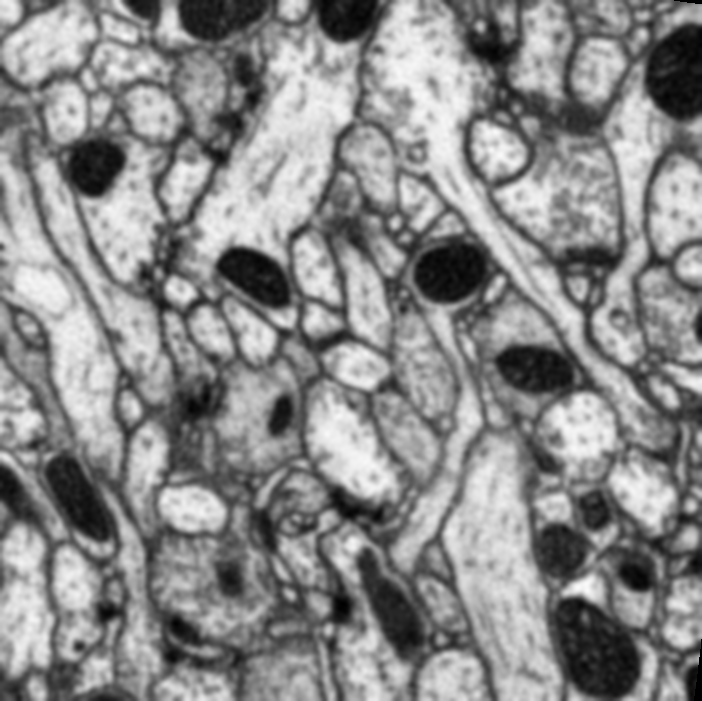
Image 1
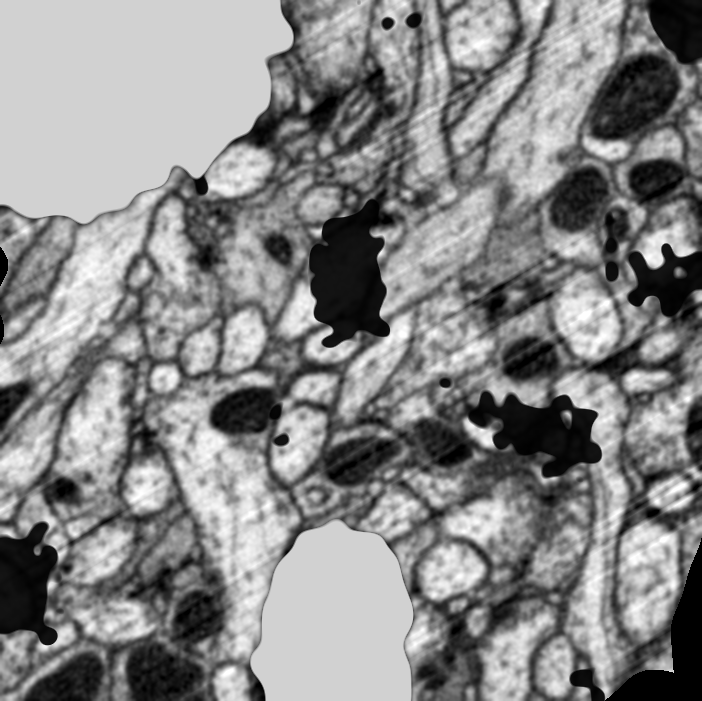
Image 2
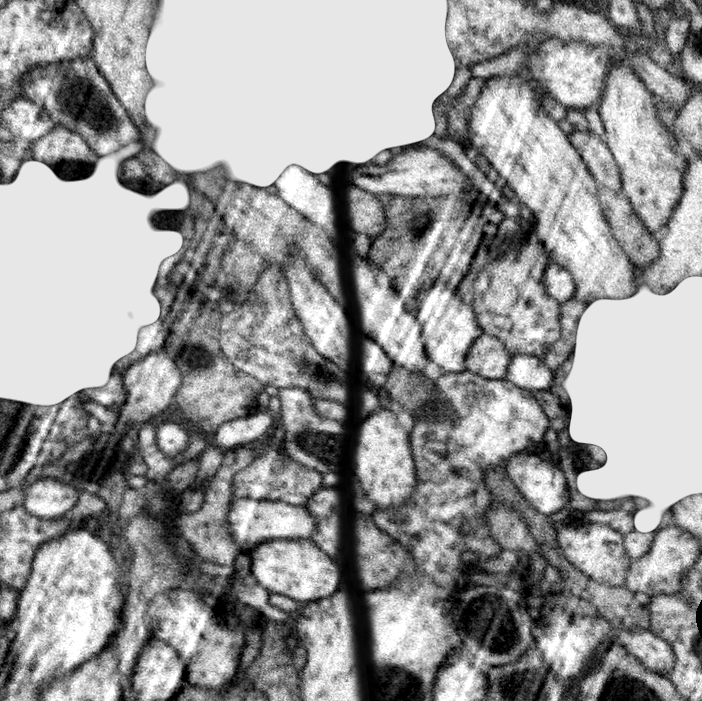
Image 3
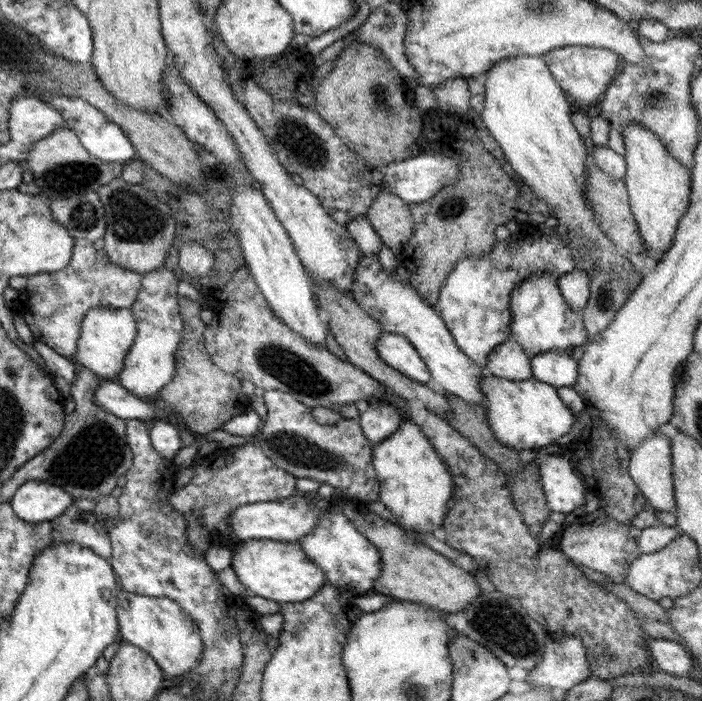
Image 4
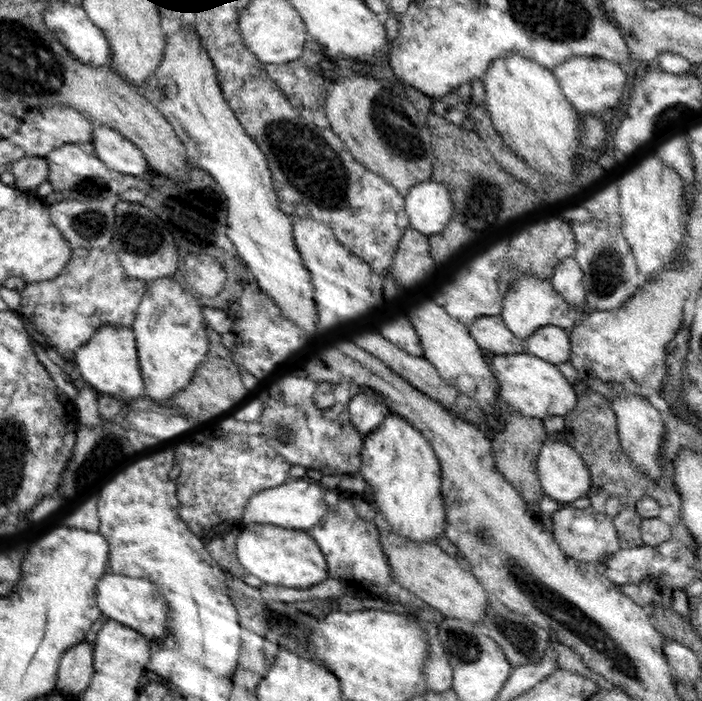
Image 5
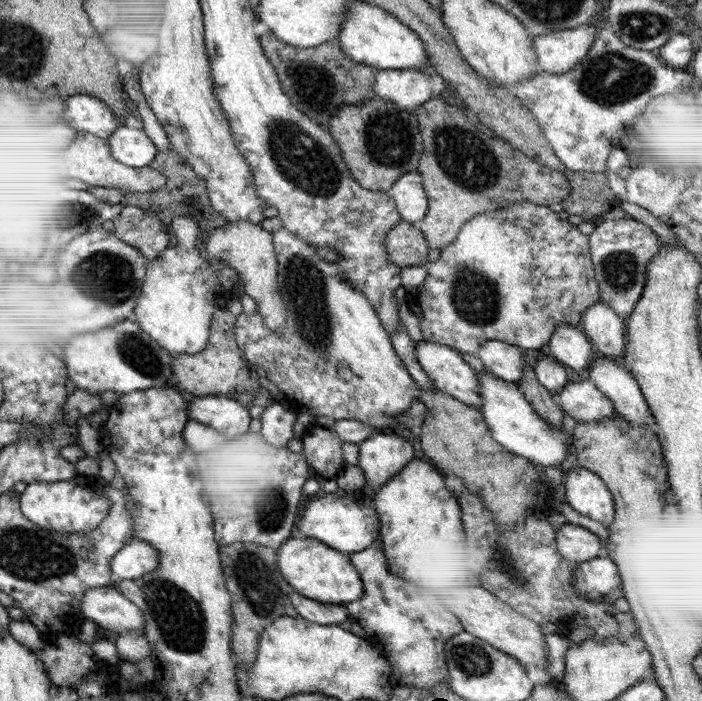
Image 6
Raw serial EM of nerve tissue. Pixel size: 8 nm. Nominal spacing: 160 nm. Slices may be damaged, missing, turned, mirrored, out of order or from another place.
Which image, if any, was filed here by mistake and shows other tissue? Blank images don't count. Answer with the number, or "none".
none

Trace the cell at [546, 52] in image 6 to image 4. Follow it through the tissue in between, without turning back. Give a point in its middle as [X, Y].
[584, 73]

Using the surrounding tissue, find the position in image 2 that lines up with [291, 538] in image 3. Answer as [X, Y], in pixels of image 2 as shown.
[438, 539]

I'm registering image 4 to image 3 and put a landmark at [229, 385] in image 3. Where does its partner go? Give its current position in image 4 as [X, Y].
[211, 385]

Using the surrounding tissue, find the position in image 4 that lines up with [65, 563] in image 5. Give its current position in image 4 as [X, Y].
[80, 589]

